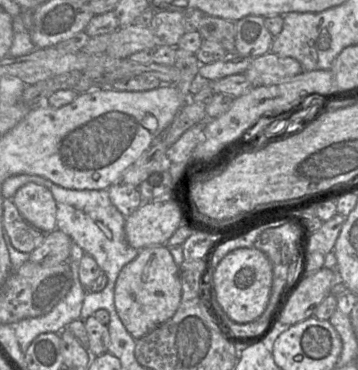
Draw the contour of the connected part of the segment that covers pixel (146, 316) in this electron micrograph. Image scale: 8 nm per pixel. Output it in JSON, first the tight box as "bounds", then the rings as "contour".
{"bounds":[114,244,181,340],"contour":[[[166,244],[138,250],[137,257],[120,271],[114,288],[114,303],[126,330],[138,340],[169,320],[181,301],[179,266]]]}

